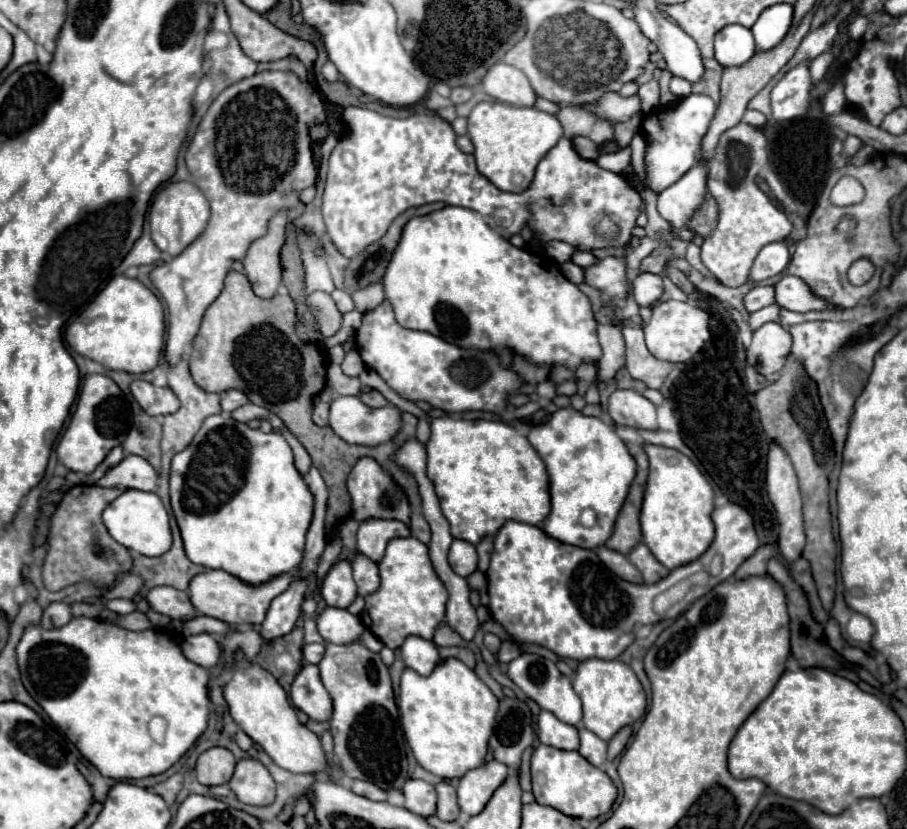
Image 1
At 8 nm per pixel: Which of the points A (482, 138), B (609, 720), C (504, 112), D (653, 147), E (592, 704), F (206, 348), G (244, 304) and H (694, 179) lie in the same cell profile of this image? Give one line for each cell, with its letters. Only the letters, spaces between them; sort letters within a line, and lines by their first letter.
A C
B E
D
F G
H

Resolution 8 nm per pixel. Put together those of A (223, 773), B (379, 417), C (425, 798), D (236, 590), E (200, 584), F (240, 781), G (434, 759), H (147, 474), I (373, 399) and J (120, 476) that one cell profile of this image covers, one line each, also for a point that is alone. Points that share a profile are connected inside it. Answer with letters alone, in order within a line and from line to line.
A
B
C
D E
F
G
H J
I

